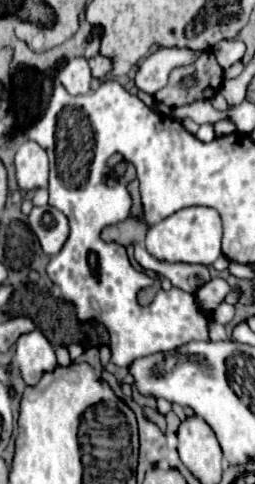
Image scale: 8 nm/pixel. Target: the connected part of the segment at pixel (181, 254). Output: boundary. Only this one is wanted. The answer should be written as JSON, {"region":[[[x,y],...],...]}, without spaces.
{"region":[[[189,206],[183,208],[165,220],[157,222],[155,226],[149,226],[147,238],[145,238],[147,250],[157,260],[165,262],[187,262],[187,264],[213,264],[219,256],[223,256],[221,250],[221,216],[215,208],[209,206]]]}

